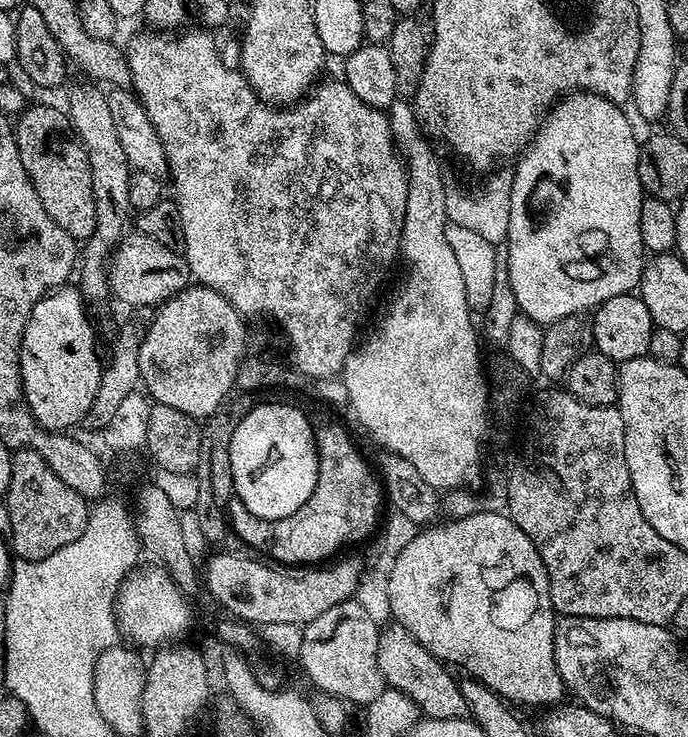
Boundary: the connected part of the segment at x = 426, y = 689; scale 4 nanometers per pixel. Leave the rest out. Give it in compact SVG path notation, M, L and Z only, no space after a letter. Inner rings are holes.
M385 623L379 629L379 634L376 657L380 673L384 675L384 683L389 689L404 692L434 720L451 720L469 715L466 698L460 692L459 683L452 681L452 676L448 673L451 671L433 652L426 651L401 624Z

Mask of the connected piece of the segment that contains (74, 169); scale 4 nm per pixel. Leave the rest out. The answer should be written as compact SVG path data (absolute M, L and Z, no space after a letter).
M36 104L33 108L32 105L25 107L14 124L16 145L22 166L26 166L34 190L38 190L42 206L46 206L46 214L50 214L50 218L54 218L54 222L62 226L62 230L66 230L77 241L84 242L96 229L94 182L83 146L75 138L63 140L60 137L63 128L66 128L66 116L61 109L59 112L44 104Z

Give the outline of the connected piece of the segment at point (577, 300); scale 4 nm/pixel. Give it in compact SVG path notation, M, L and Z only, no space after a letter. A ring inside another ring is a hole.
M575 91L565 95L543 117L542 123L536 130L527 148L524 149L512 173L512 189L510 190L510 218L506 239L508 246L508 284L512 287L512 296L521 313L539 326L553 324L558 318L566 318L592 310L613 296L627 296L635 293L640 286L640 274L646 263L646 253L642 234L638 230L640 207L645 200L645 193L640 186L636 173L640 150L638 139L632 133L632 124L624 117L624 112L615 100L607 100L604 96L594 96L586 92Z

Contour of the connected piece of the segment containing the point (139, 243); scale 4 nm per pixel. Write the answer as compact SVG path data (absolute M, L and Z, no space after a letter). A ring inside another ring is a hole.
M135 235L121 239L107 261L108 287L113 297L117 296L124 304L144 308L147 304L159 306L189 287L188 262L179 251L162 246L143 235Z

